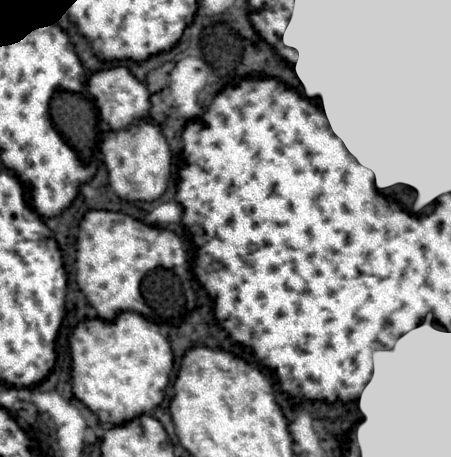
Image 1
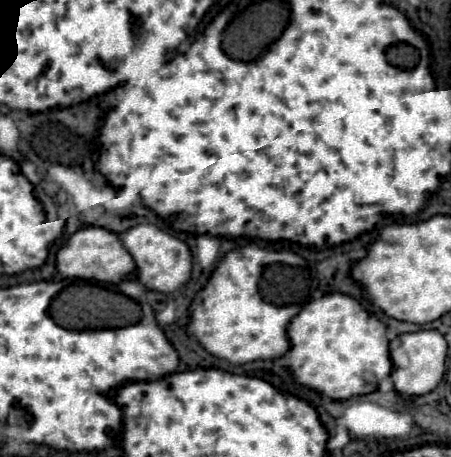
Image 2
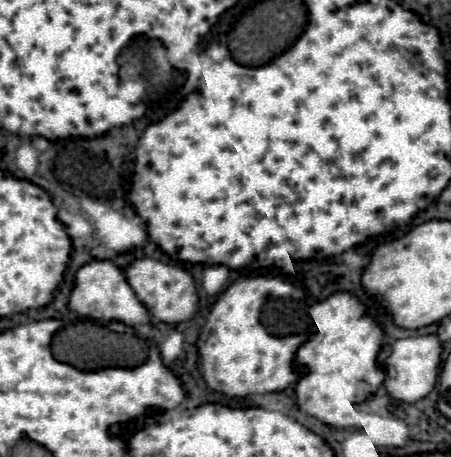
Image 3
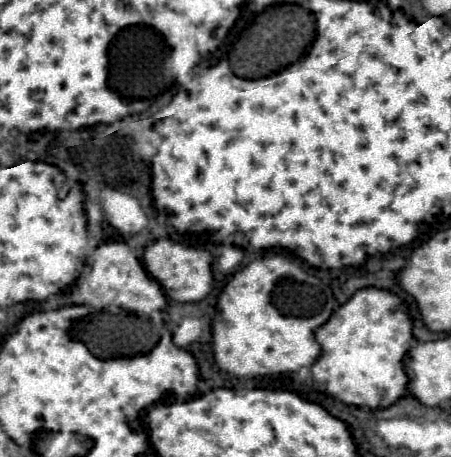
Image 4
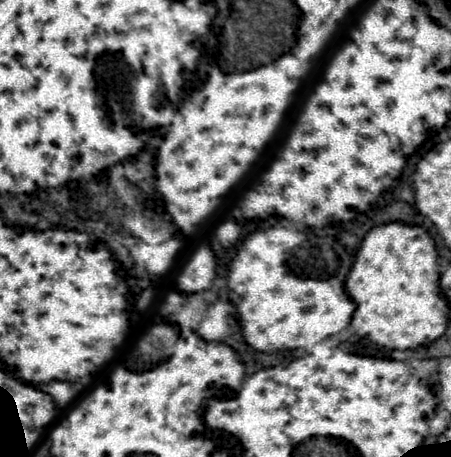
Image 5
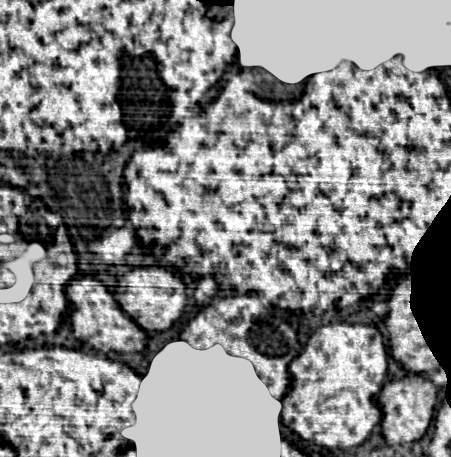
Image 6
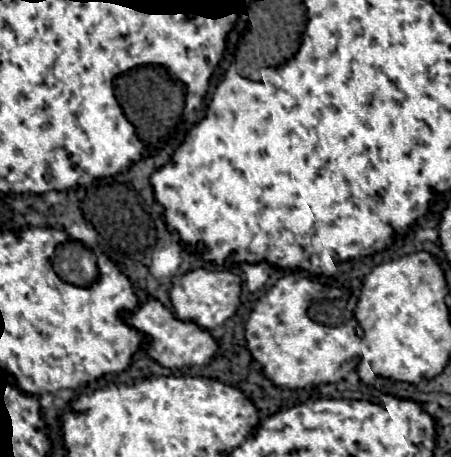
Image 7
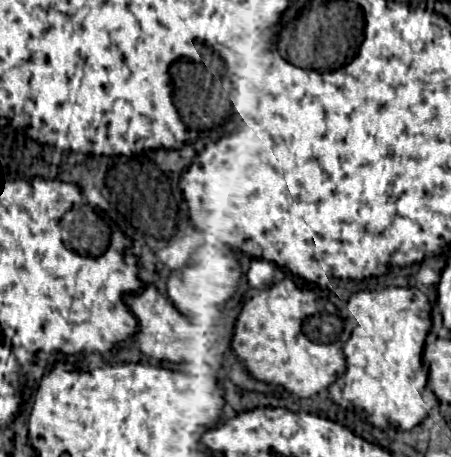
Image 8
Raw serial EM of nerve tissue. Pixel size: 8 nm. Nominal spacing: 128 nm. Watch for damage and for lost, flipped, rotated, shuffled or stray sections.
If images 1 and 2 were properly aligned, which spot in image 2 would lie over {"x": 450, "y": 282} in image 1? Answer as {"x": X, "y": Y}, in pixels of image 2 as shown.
{"x": 346, "y": 21}

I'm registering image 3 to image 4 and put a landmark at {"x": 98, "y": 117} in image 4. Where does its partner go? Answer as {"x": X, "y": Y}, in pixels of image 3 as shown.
{"x": 115, "y": 124}

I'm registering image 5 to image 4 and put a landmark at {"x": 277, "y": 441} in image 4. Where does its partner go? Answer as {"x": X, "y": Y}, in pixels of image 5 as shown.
{"x": 330, "y": 409}

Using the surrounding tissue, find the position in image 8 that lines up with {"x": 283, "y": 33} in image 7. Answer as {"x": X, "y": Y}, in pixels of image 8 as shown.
{"x": 325, "y": 44}

